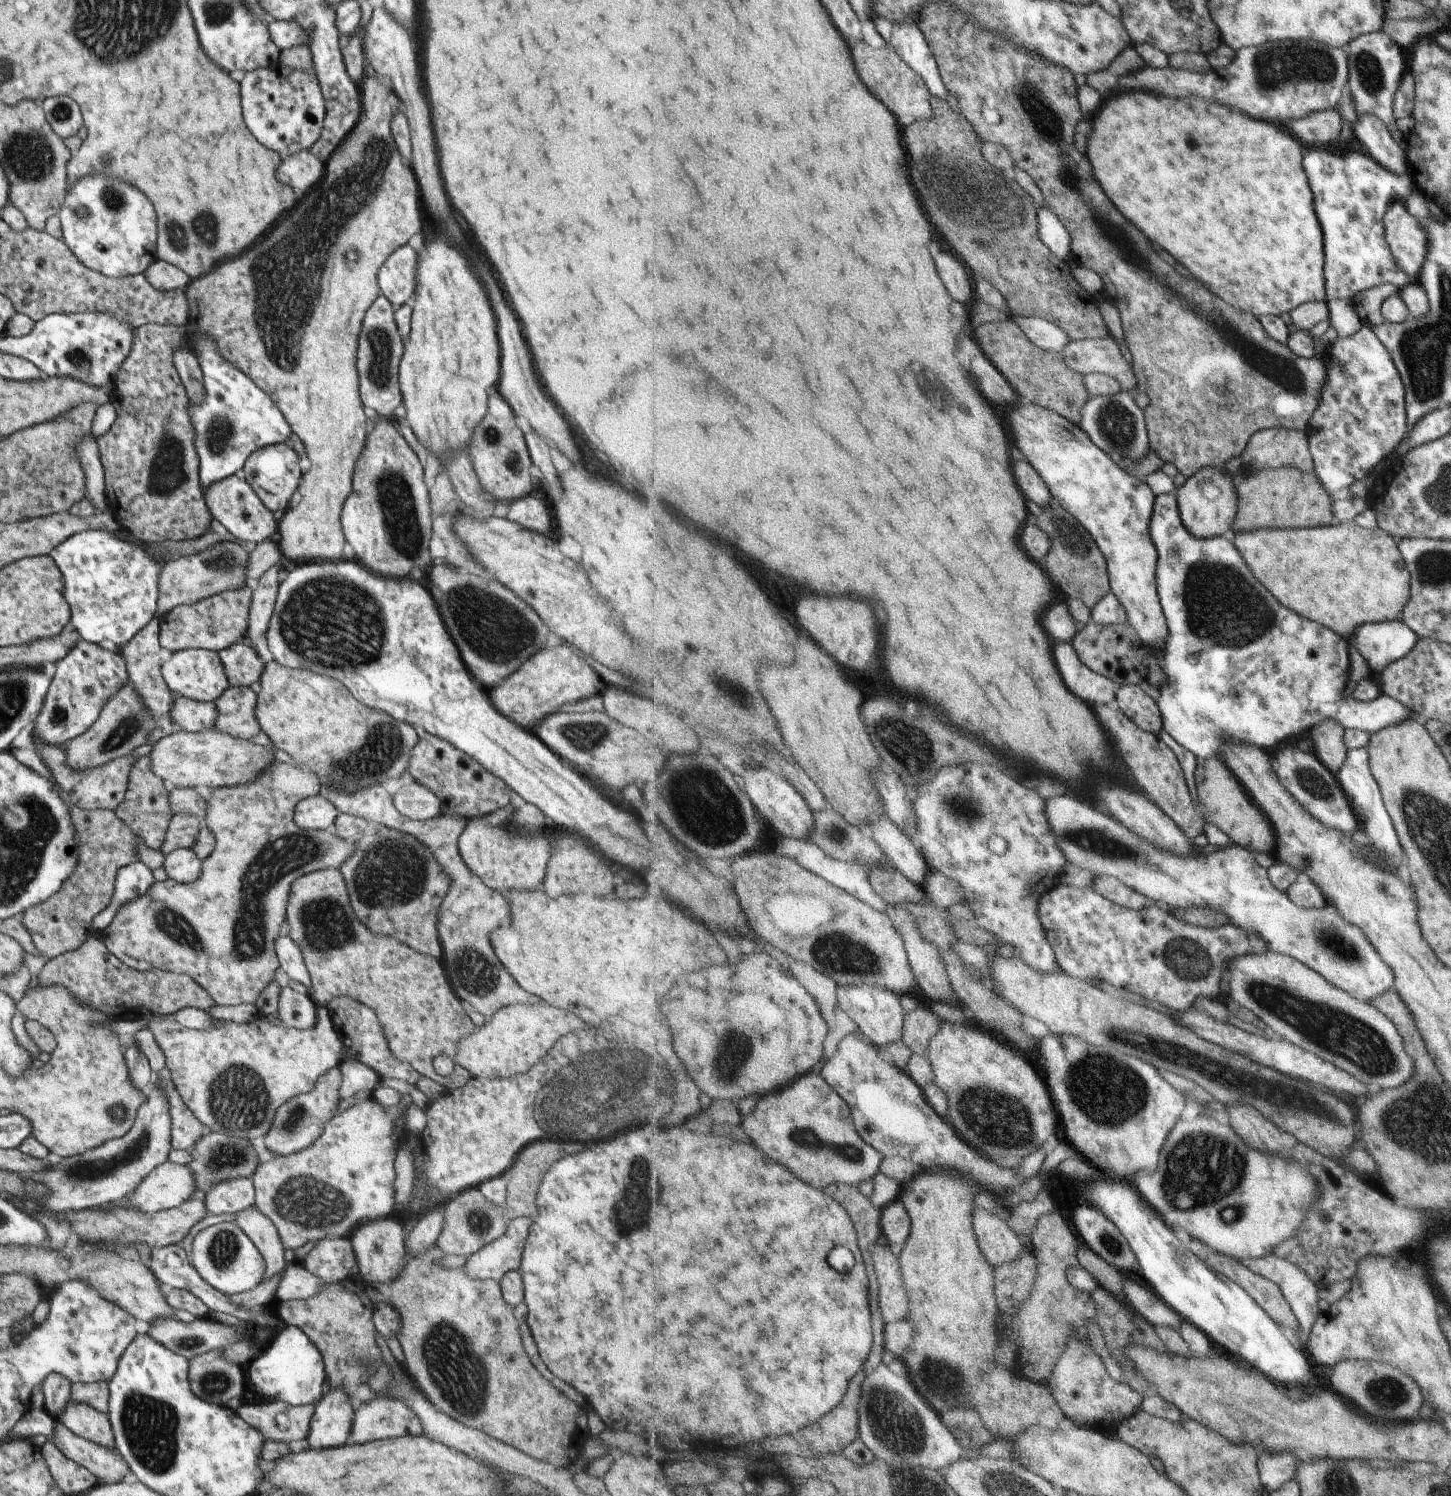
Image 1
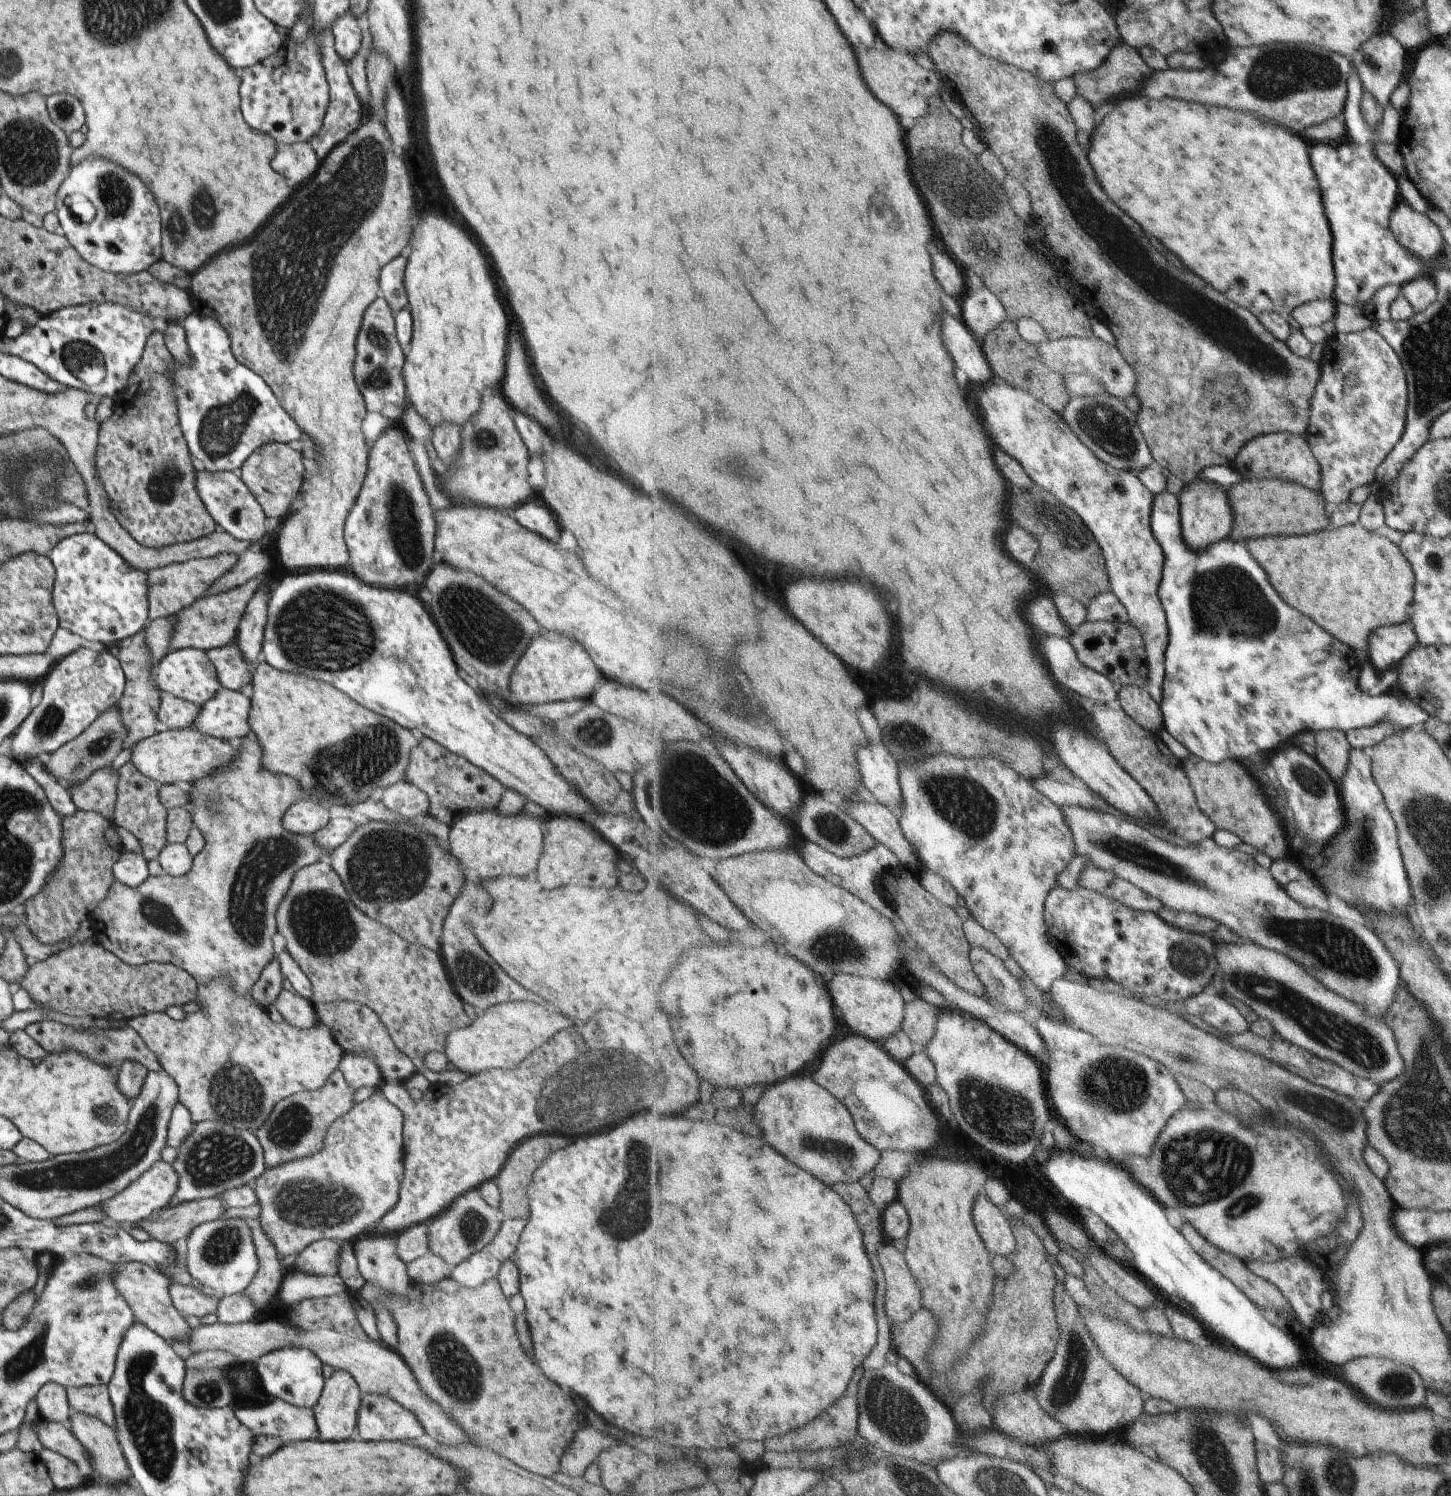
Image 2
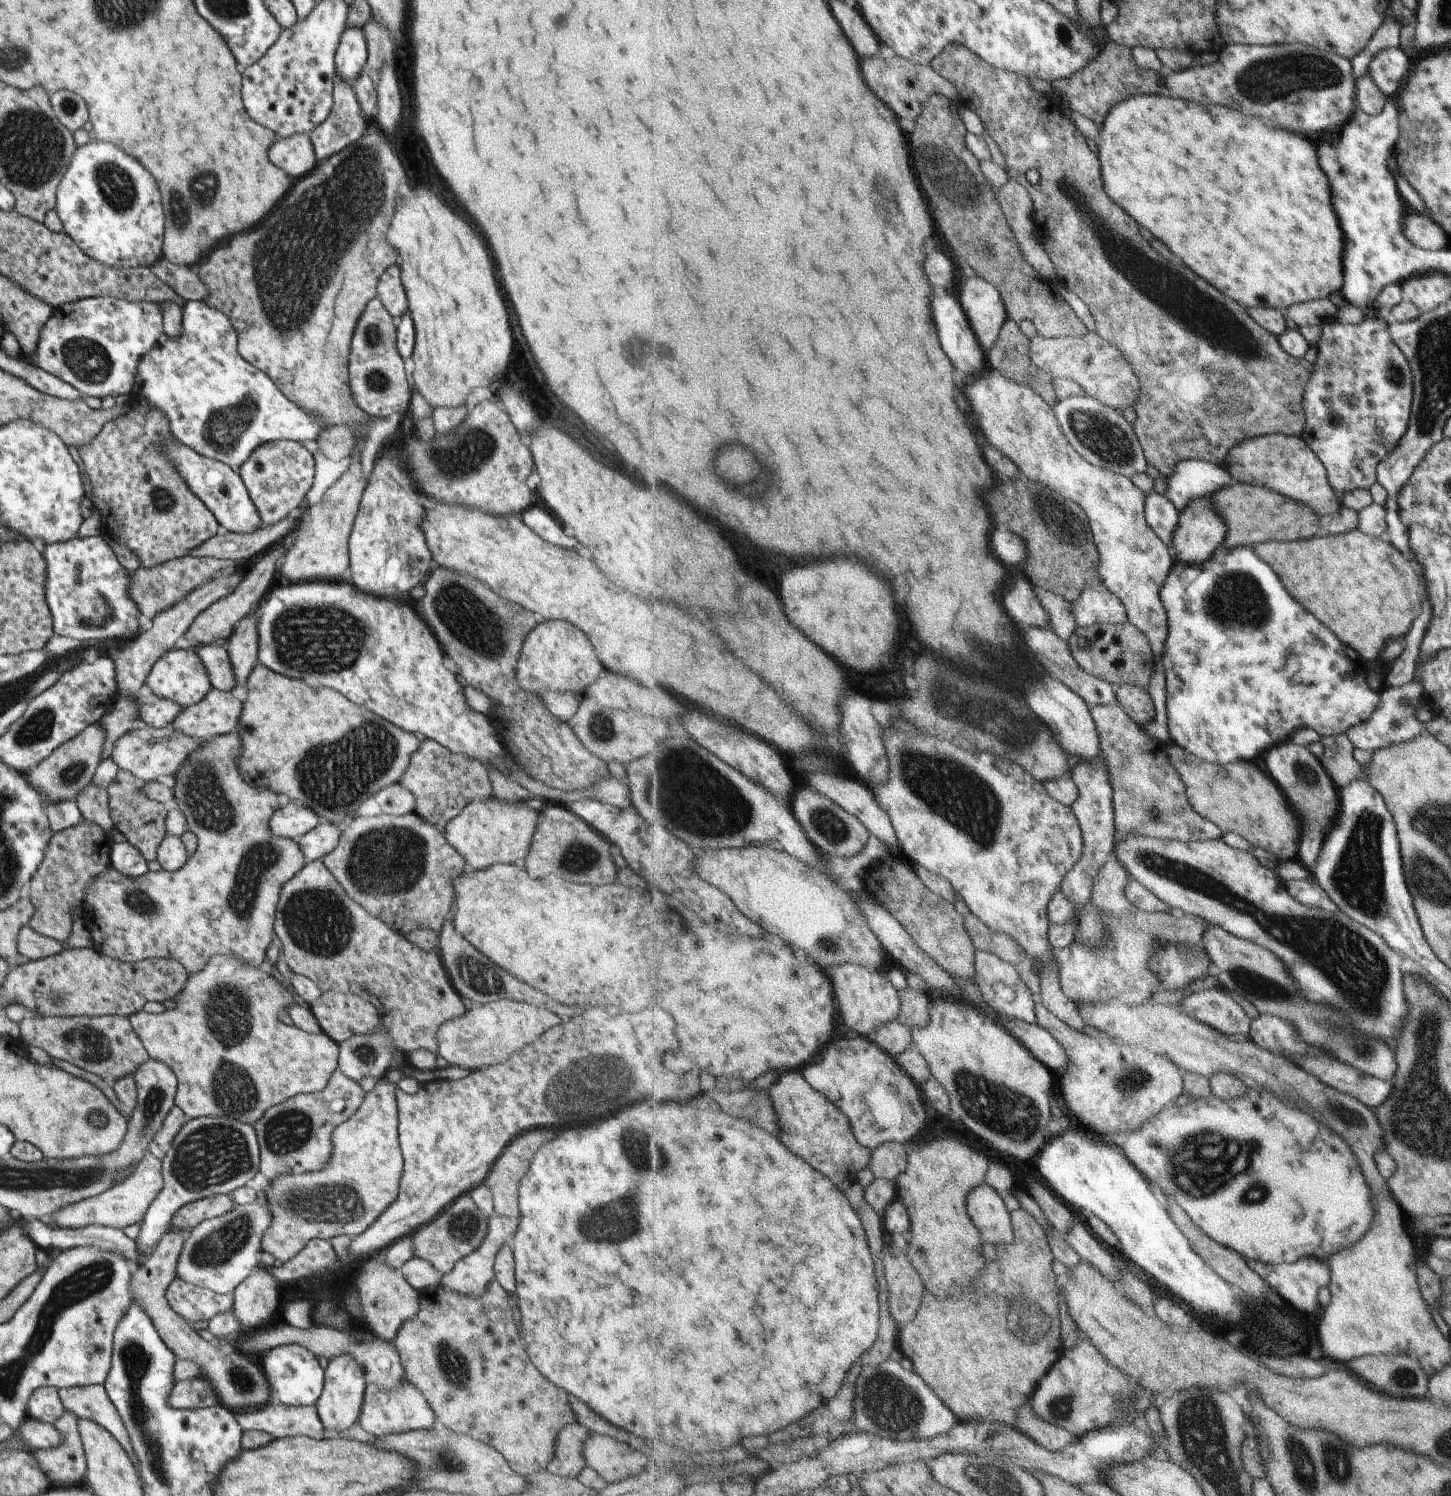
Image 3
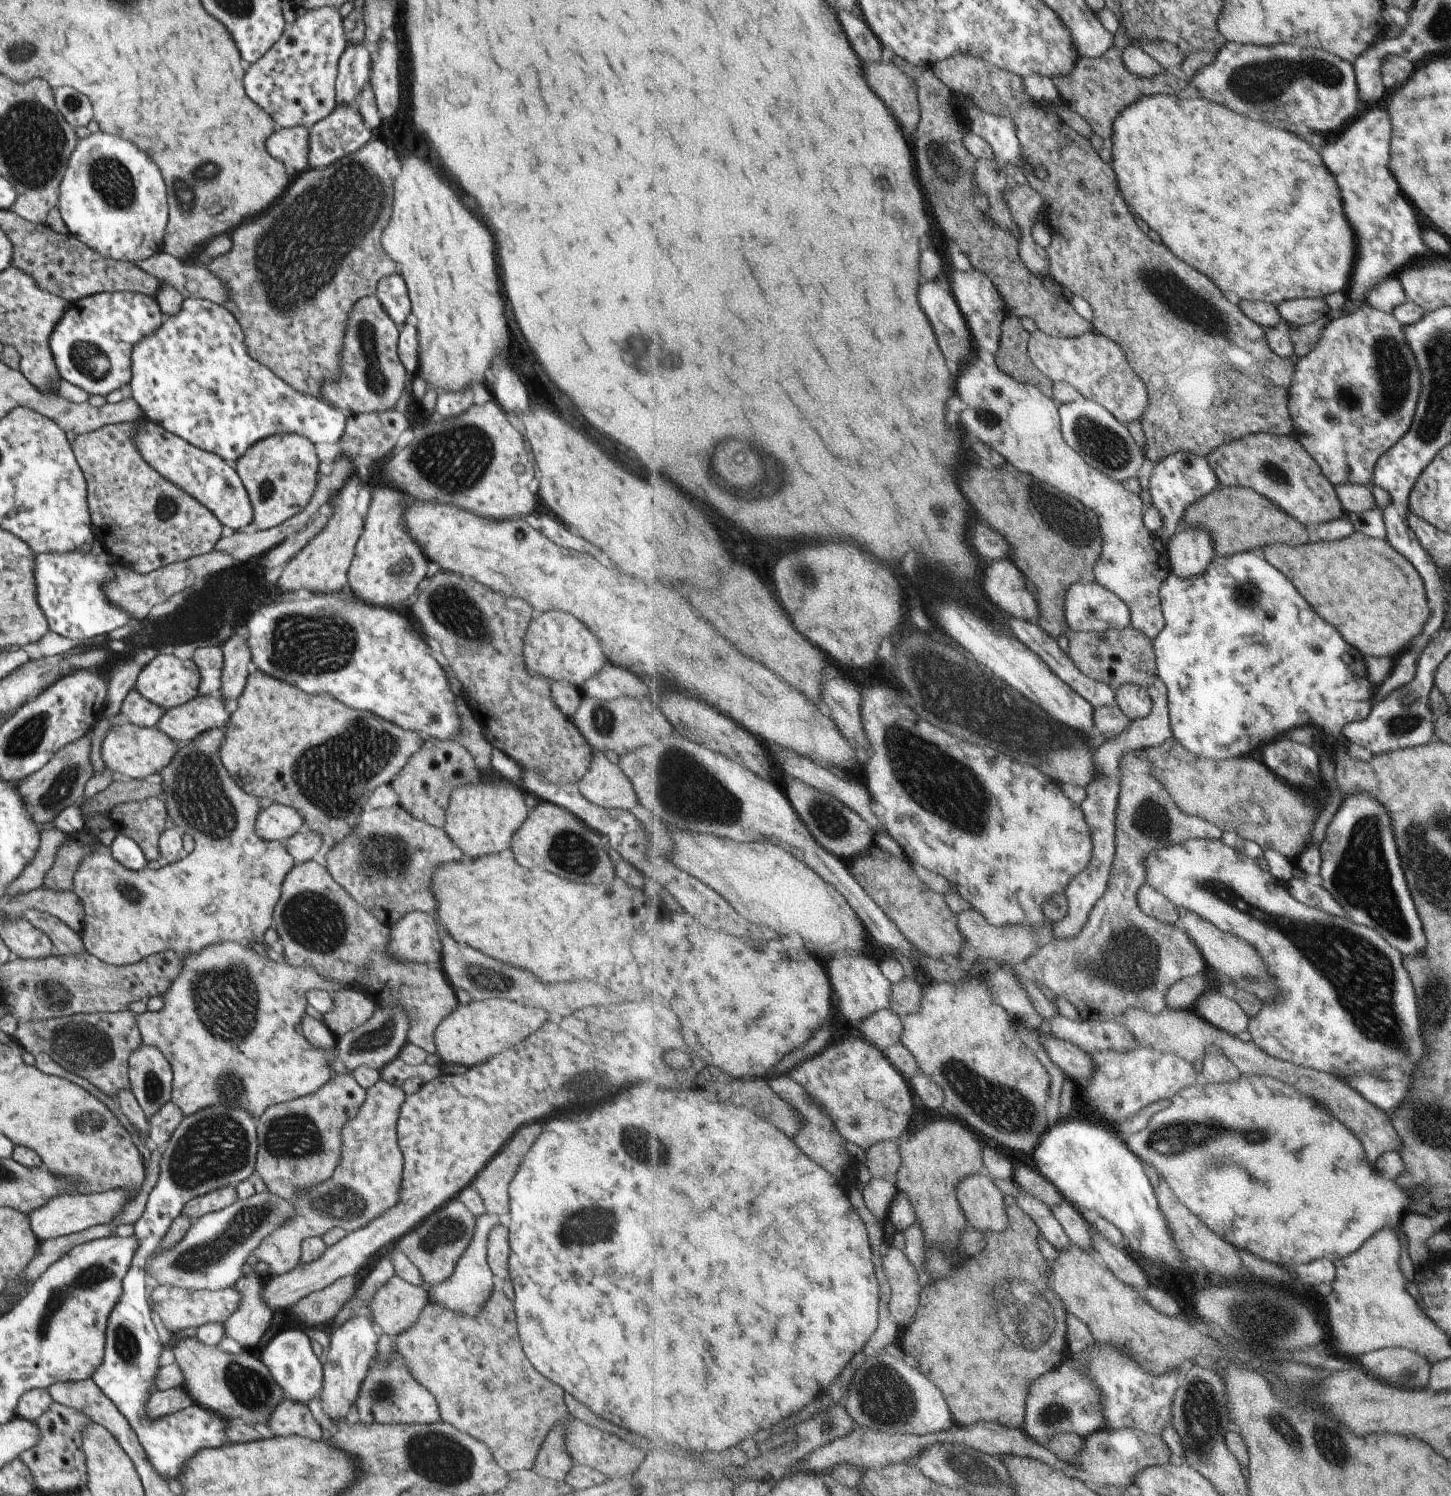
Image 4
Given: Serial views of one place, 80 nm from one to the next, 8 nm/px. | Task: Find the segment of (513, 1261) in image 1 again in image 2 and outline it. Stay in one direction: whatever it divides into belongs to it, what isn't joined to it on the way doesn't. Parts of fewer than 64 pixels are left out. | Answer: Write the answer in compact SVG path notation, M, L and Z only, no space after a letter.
M501 1218L498 1233L491 1242L452 1267L449 1278L467 1288L475 1288L487 1279L495 1279L501 1263L513 1260L526 1221Z

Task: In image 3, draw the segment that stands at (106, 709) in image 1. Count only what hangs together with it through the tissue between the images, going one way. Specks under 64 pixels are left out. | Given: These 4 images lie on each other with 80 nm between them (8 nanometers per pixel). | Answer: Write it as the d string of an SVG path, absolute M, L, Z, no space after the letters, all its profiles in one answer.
M98 721L91 726L87 726L77 737L71 738L68 742L61 744L53 750L49 757L40 764L33 767L25 774L27 784L37 792L41 802L65 802L65 800L75 800L77 794L91 781L95 768L97 768L101 758L101 748L106 741L106 730Z

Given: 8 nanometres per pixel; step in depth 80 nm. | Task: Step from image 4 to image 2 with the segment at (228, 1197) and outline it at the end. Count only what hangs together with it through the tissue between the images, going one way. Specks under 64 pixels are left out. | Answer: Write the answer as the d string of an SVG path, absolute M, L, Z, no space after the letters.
M217 1197L194 1200L191 1202L182 1202L165 1207L158 1212L152 1213L146 1219L131 1223L130 1226L118 1226L125 1230L132 1227L141 1228L145 1234L149 1235L149 1239L173 1245L178 1238L189 1236L190 1232L201 1223L214 1221L224 1211L220 1200Z

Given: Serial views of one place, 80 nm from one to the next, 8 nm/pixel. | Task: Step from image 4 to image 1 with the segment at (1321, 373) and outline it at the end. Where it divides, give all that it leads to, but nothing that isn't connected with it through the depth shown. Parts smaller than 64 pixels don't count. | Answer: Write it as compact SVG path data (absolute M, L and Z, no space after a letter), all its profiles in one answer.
M1367 324L1361 325L1353 334L1336 338L1327 347L1327 354L1322 359L1327 365L1327 381L1321 390L1319 405L1305 431L1315 464L1313 473L1330 496L1344 499L1353 496L1356 482L1368 474L1375 474L1392 458L1396 446L1404 441L1407 428L1405 387L1385 346Z

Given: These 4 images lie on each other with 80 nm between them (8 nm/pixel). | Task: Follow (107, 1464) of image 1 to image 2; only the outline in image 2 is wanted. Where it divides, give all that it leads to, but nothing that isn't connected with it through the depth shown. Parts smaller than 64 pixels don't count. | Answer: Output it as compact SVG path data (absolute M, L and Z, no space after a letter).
M43 1421L35 1427L35 1433L42 1447L63 1455L72 1463L90 1462L85 1447L73 1436L66 1425L53 1421Z

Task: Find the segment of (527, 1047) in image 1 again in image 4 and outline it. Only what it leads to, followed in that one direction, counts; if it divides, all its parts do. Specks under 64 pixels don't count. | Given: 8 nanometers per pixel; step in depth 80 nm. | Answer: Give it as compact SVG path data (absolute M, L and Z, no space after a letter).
M501 998L477 999L465 1006L455 1006L437 1024L433 1034L436 1054L441 1064L457 1064L471 1067L497 1056L499 1052L517 1046L523 1038L535 1032L547 1021L547 1013L536 1007L517 1006L515 1002Z

